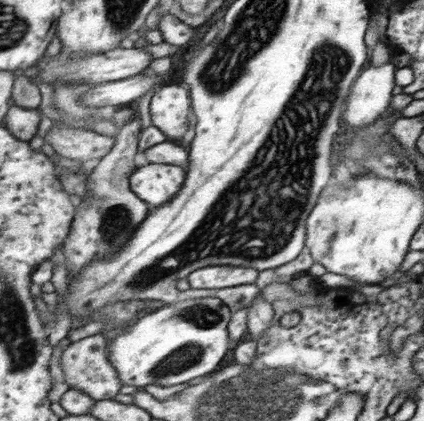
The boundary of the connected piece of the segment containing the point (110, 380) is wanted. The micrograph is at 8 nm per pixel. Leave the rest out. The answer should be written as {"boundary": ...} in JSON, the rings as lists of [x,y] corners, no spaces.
{"boundary":[[[100,332],[72,343],[64,351],[62,368],[70,389],[79,388],[79,390],[91,394],[95,400],[99,401],[111,400],[115,396],[119,396],[119,392],[123,388],[122,377],[118,368],[115,368],[115,365],[111,362],[109,348],[107,335]]]}

